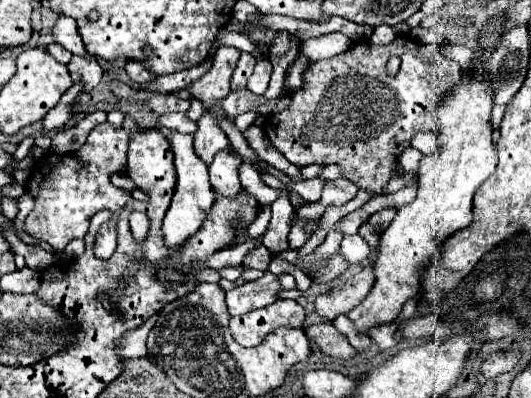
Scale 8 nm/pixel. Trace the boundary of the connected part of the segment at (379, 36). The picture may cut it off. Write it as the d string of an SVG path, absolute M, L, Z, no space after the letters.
M376 26L372 34L372 44L390 44L396 38L396 30L392 26Z

